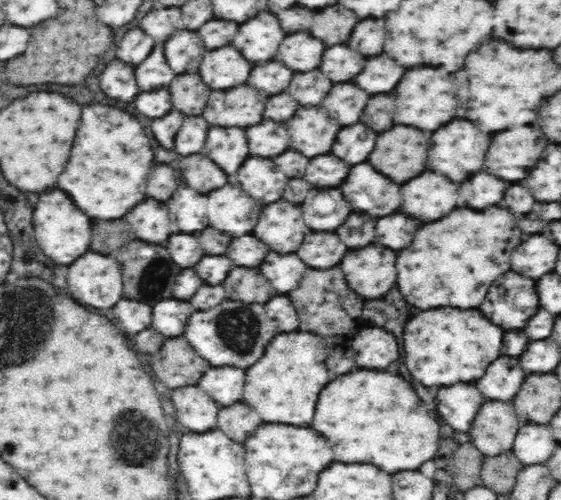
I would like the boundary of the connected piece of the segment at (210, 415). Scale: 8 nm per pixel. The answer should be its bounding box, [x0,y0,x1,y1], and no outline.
[172,386,220,432]

